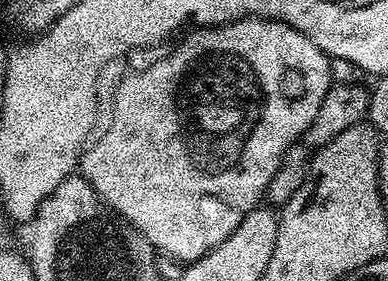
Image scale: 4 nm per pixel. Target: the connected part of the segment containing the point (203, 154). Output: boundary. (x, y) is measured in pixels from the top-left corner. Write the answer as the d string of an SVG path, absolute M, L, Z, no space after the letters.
M238 18L222 26L205 26L193 30L196 31L173 54L168 54L165 58L158 59L153 66L130 75L117 88L112 127L96 143L91 143L90 149L78 163L79 173L91 184L94 192L98 192L98 196L114 213L125 218L137 232L146 236L153 250L169 254L171 258L185 264L198 261L218 244L225 242L236 231L238 224L242 224L245 216L261 205L260 197L263 199L267 195L270 180L274 172L278 172L286 152L291 146L297 145L310 124L314 124L318 107L334 84L328 55L322 52L322 48L318 48L318 44L314 44L314 40L302 36L302 32L290 28L285 22L270 18Z

